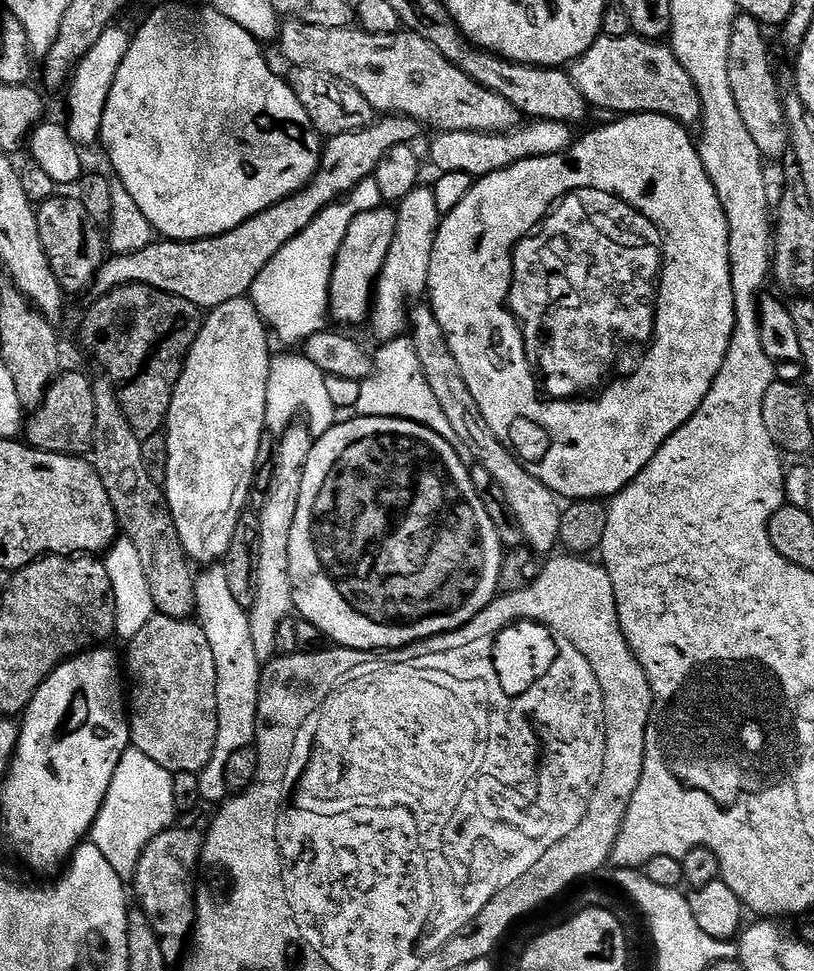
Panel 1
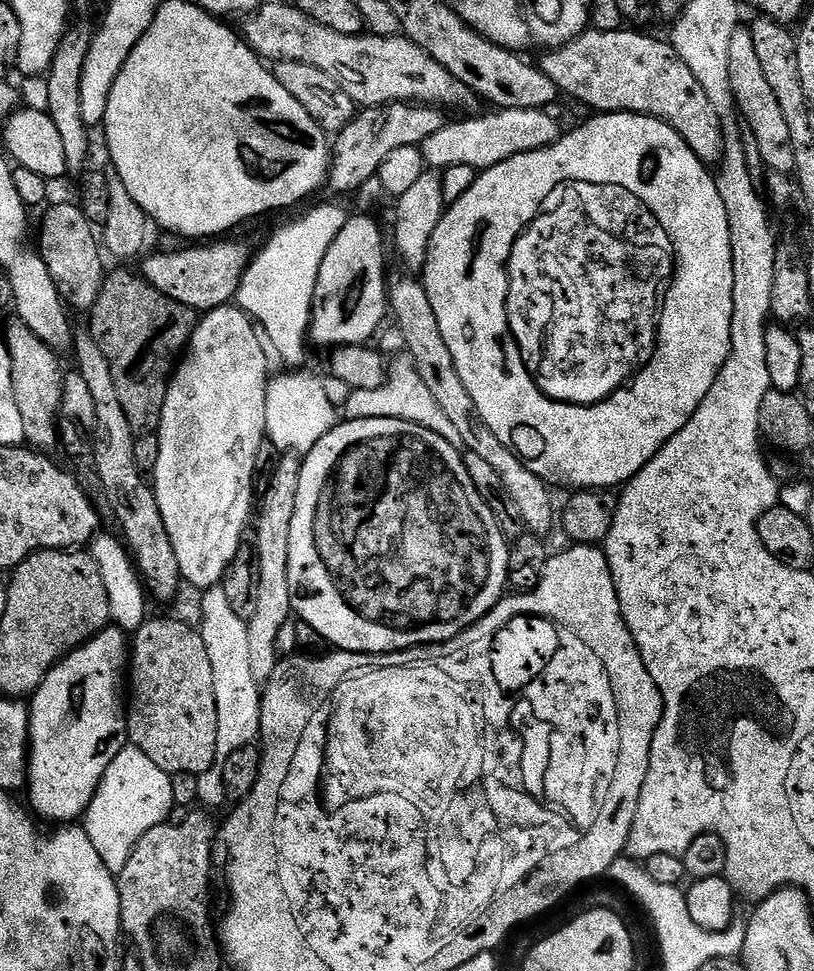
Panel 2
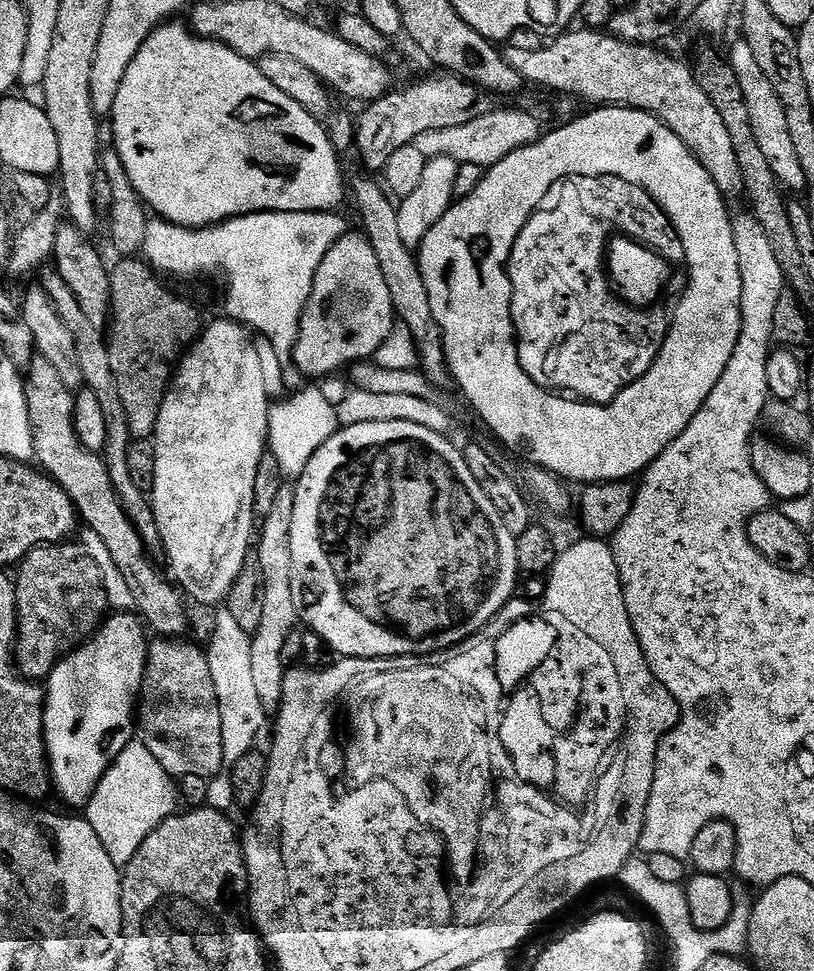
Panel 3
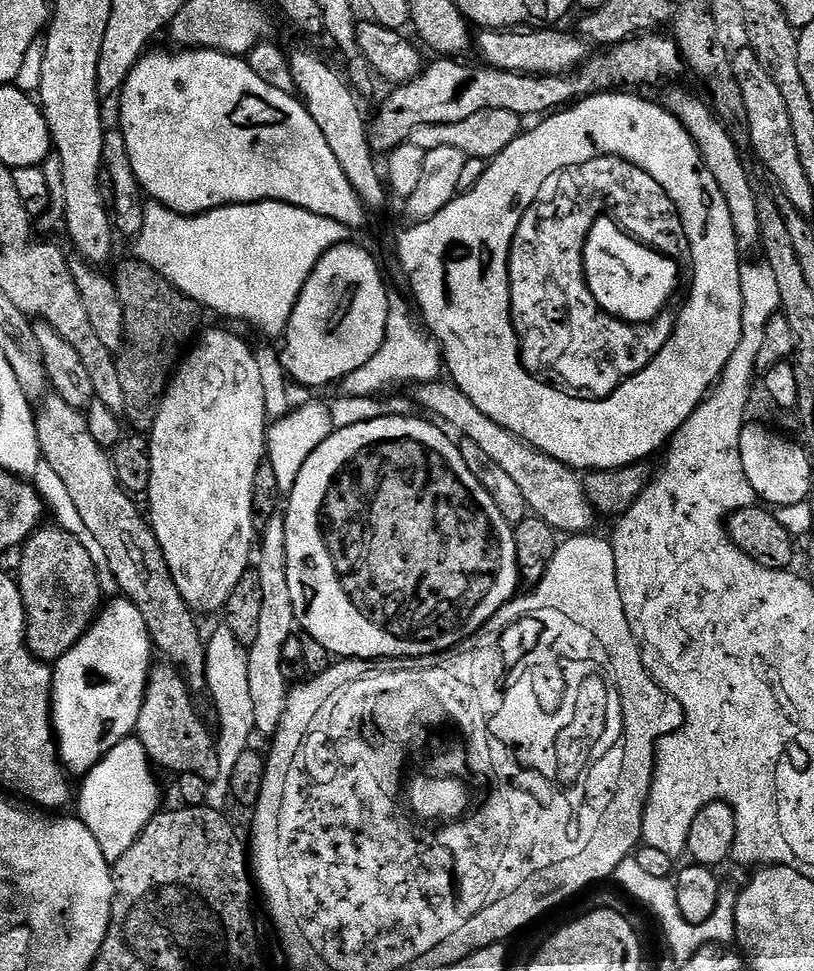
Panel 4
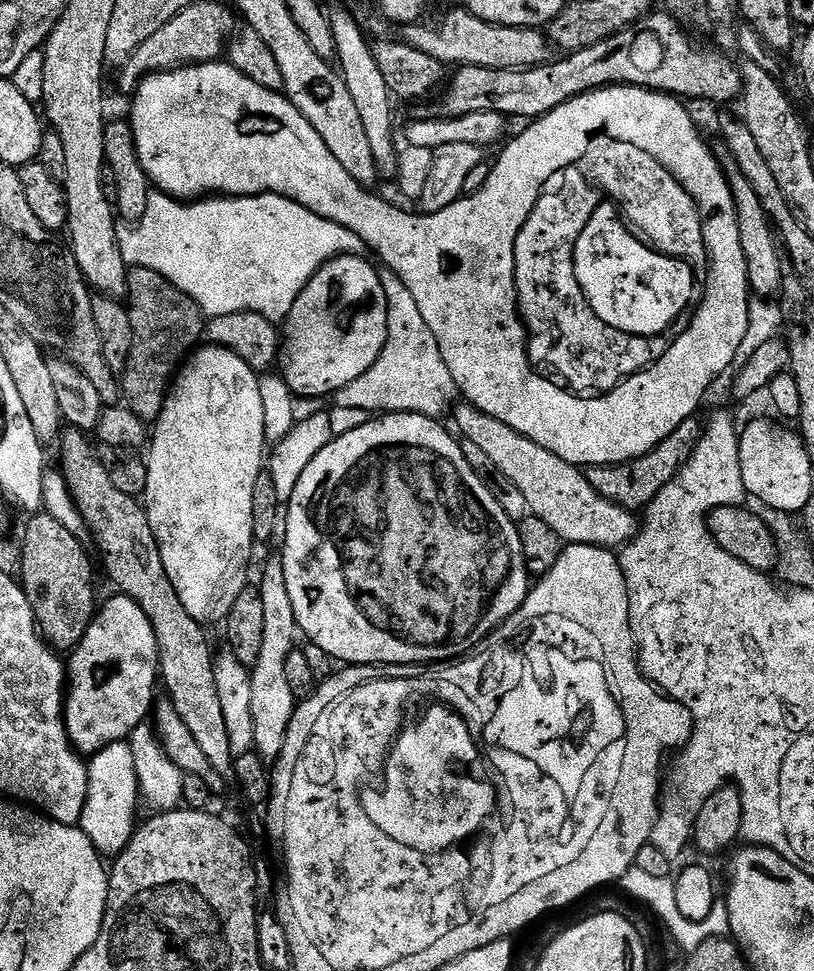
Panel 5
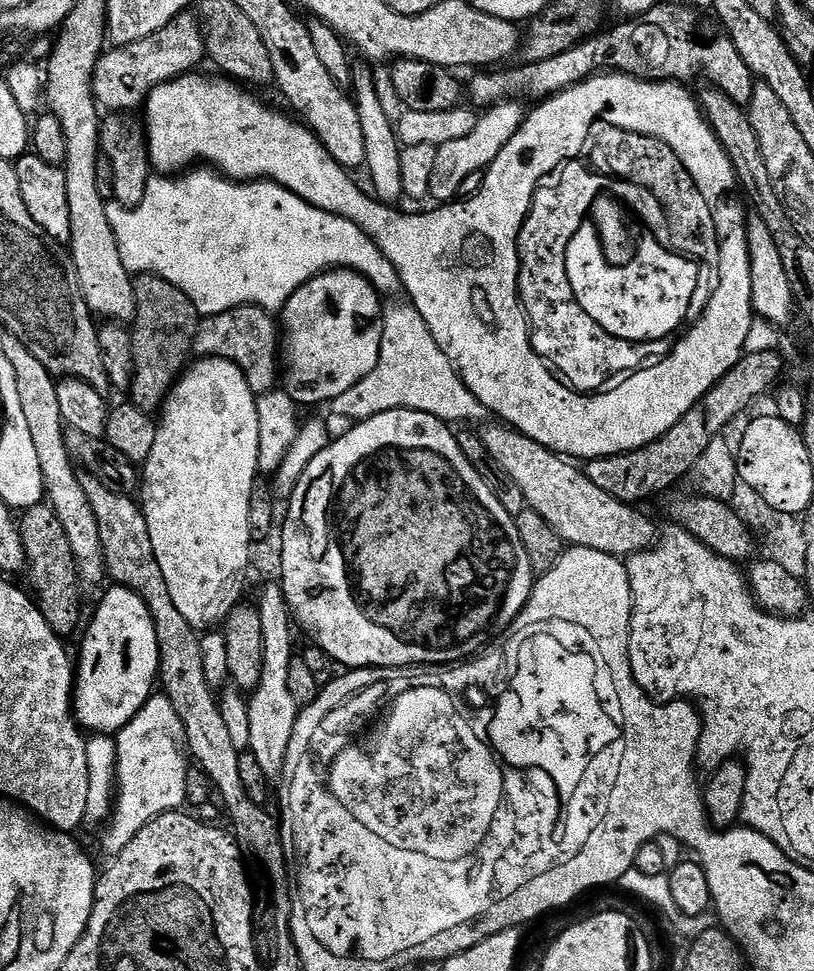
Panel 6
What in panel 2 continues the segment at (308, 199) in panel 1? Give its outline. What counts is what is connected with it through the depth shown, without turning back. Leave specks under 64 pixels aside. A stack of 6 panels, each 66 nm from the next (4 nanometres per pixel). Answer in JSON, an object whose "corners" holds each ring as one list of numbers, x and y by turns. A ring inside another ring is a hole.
{"corners":[[393,102,357,111,356,118,335,133,334,143,330,148,327,191,332,191,336,196,344,196,347,192,358,191,371,180,373,183,380,175,382,162,386,162,393,150,402,146,419,148,422,142,426,142,426,138,430,138,430,134,442,130,445,122,446,116,441,109,411,102],[232,238,219,239,213,243,216,244,213,248,184,246,188,248,180,248,177,252,156,252,153,256,145,255,142,275,155,288,162,290,166,298,174,298,174,302,190,306,197,314,231,305,250,263,250,251,242,241,228,239]]}

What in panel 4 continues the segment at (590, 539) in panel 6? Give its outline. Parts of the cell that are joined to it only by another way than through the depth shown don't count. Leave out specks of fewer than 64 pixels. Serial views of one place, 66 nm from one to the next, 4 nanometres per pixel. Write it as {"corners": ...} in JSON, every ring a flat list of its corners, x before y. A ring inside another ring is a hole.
{"corners":[[431,380,428,384,415,385,414,392,419,407,421,404,426,411,433,412,428,414,447,425,453,433,461,432,459,435,463,439,482,446,482,451,492,461,498,462,498,467,522,489,531,515,542,518,542,522,549,524,558,534,588,534,595,529,592,527,598,521,598,513,588,501,584,481,577,469,539,452,512,431,498,426,494,418,486,418,486,414,482,414,482,410,478,410,478,406,474,406,474,402,470,402,470,398,466,398,466,394,451,382]]}

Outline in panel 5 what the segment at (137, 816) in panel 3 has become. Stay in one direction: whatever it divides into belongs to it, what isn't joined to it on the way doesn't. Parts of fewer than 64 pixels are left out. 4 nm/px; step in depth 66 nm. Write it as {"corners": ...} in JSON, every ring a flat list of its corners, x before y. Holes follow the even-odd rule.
{"corners":[[128,742,107,744,87,761,88,797,78,827,104,858,115,858,132,841,138,820,132,817,132,807,138,804,136,771,132,765,132,745]]}

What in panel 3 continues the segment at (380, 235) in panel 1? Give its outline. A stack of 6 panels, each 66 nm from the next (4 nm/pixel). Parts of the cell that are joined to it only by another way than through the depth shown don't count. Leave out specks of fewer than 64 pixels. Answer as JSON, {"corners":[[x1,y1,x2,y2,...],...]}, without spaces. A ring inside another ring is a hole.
{"corners":[[345,231,344,236,326,250,326,258,322,258,314,274,314,286,300,316,292,361,301,377,331,377,340,372,339,368,371,361,393,327,390,290,382,279,382,266,378,266,374,246,370,246,363,231]]}

